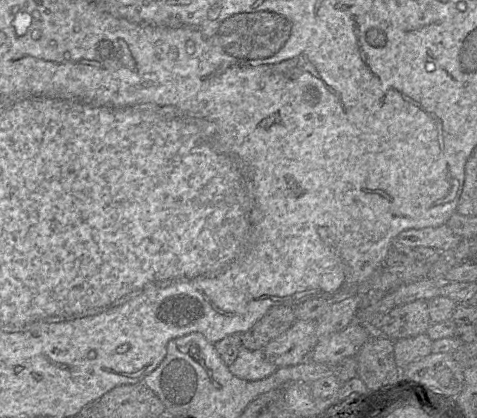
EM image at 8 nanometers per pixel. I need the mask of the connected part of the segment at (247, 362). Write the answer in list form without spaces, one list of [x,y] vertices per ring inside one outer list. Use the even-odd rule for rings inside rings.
[[[243,346],[228,368],[234,376],[245,381],[261,380],[277,369],[275,364],[267,359],[263,349],[248,350]]]

